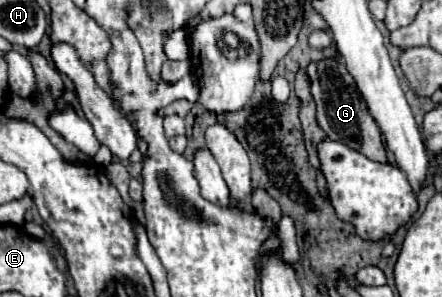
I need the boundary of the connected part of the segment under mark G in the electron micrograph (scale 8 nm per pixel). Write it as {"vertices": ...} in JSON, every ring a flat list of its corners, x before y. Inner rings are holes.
{"vertices":[[333,57,329,59,321,59,317,63,317,73,319,73,319,83,323,93,313,93,313,99,317,103,317,121,319,127,331,137,331,139,339,139,345,141,349,147,357,149,359,153,367,155,373,161,387,161,385,157,385,145,381,141,381,131,375,123,375,119,371,117,367,103,363,101,355,79,351,77,349,69,345,67,343,61,337,61]]}

